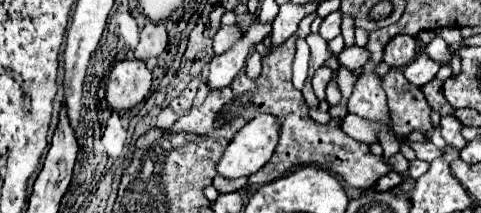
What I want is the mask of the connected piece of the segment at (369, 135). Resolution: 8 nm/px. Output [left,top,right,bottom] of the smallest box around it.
[340,114,380,144]

